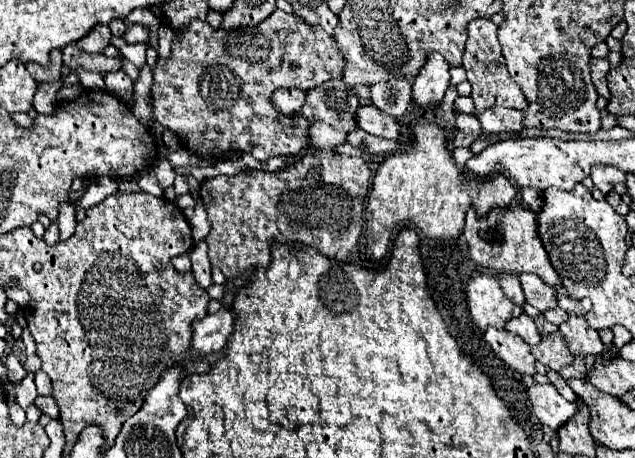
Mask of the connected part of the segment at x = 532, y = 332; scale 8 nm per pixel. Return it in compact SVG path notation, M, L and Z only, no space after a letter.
M523 312L521 316L517 316L517 318L511 318L511 320L505 324L505 330L521 336L521 338L523 338L527 344L531 344L531 346L539 344L539 340L541 340L541 334L537 332L535 322L533 322L525 312Z

